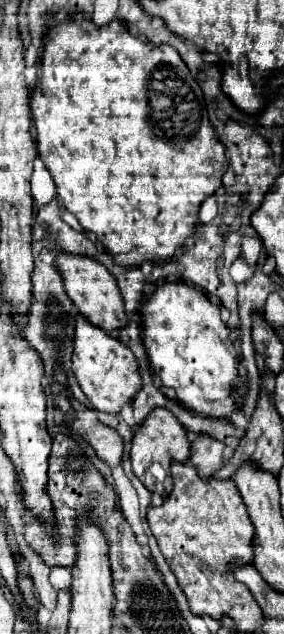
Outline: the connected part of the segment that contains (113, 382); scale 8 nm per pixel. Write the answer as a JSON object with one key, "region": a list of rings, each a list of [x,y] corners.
{"region":[[[73,315],[73,323],[75,323],[75,335],[73,335],[75,349],[71,357],[71,367],[79,387],[83,389],[83,393],[87,395],[87,399],[95,409],[105,413],[119,413],[121,405],[129,403],[141,389],[139,365],[135,361],[133,351],[119,339],[109,337],[109,333],[95,327],[83,315]]]}

